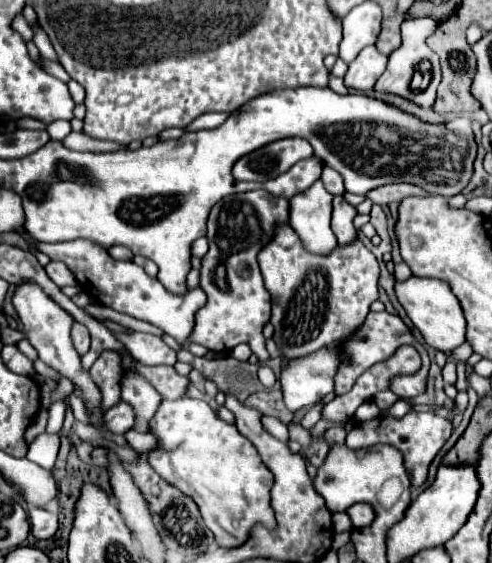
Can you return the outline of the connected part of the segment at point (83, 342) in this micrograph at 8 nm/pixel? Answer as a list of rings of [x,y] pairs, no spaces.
[[[73,323],[73,331],[71,331],[71,337],[73,337],[73,343],[75,343],[75,349],[81,351],[81,353],[87,353],[89,349],[89,331],[81,325],[81,323]]]

